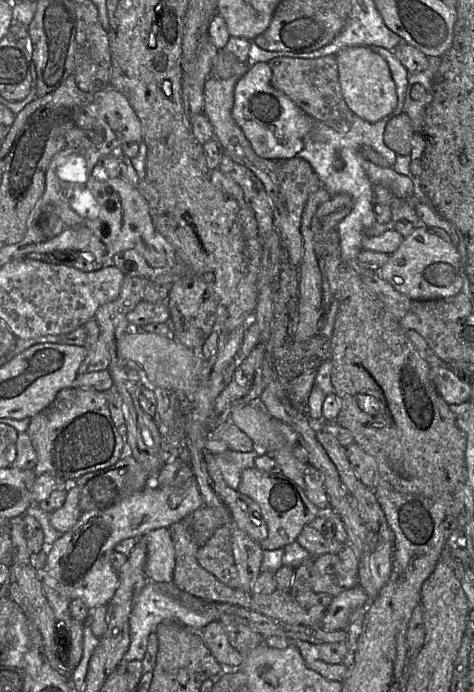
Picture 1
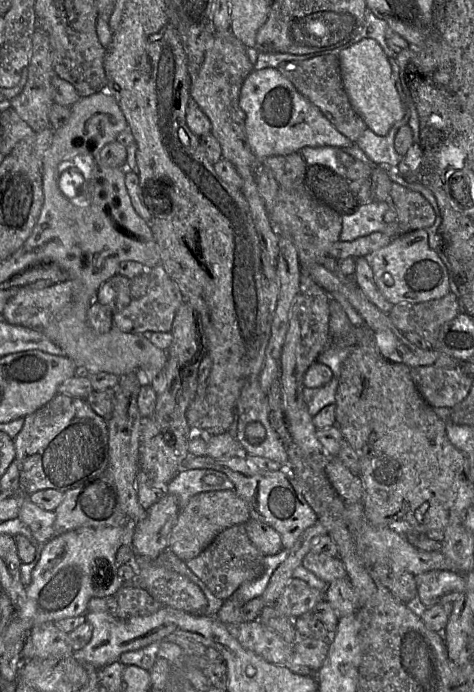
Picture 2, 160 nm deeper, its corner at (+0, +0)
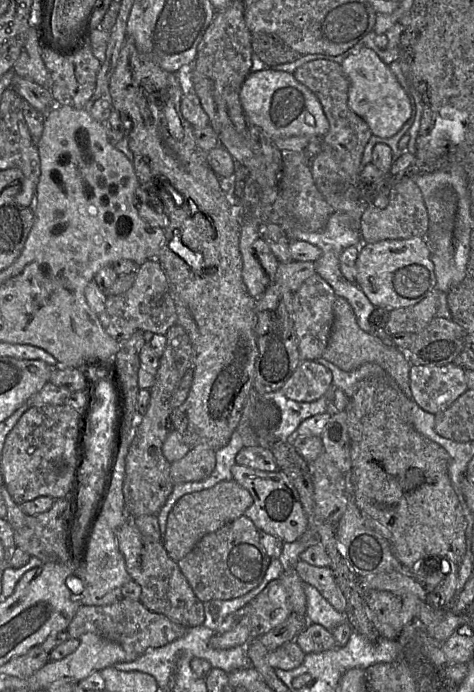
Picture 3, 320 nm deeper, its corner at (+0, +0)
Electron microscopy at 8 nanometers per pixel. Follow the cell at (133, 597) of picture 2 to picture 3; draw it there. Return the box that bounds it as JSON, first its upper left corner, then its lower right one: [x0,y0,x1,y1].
[66,598,188,662]

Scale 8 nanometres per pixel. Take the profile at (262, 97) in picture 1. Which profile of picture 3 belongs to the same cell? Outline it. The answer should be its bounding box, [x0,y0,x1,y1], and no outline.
[239,68,329,138]

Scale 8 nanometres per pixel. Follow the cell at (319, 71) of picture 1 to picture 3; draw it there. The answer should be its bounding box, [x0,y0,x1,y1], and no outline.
[293,59,373,231]

